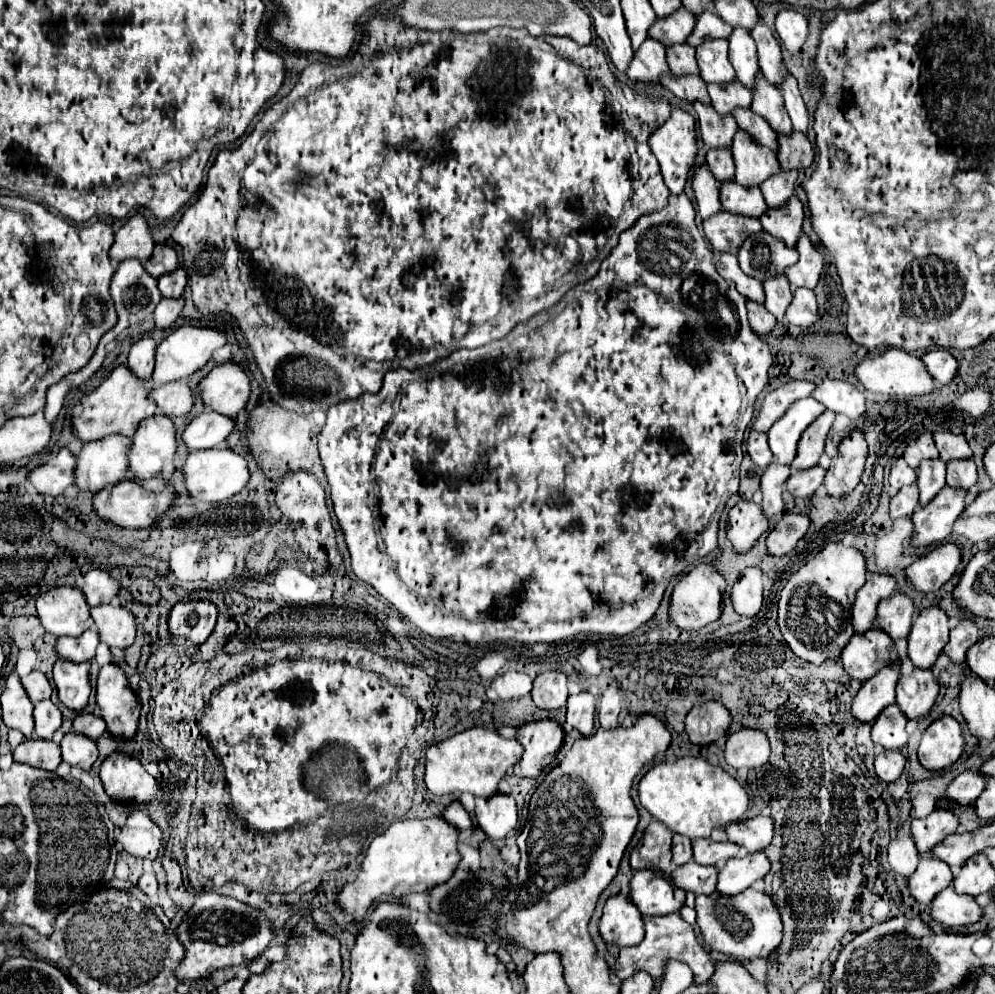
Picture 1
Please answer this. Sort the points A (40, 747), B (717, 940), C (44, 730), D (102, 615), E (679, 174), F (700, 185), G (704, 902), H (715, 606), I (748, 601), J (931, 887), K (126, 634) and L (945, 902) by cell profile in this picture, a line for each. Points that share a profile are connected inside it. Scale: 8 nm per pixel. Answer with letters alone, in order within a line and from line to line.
A
B G
C
D K
E
F
H
I
J
L

